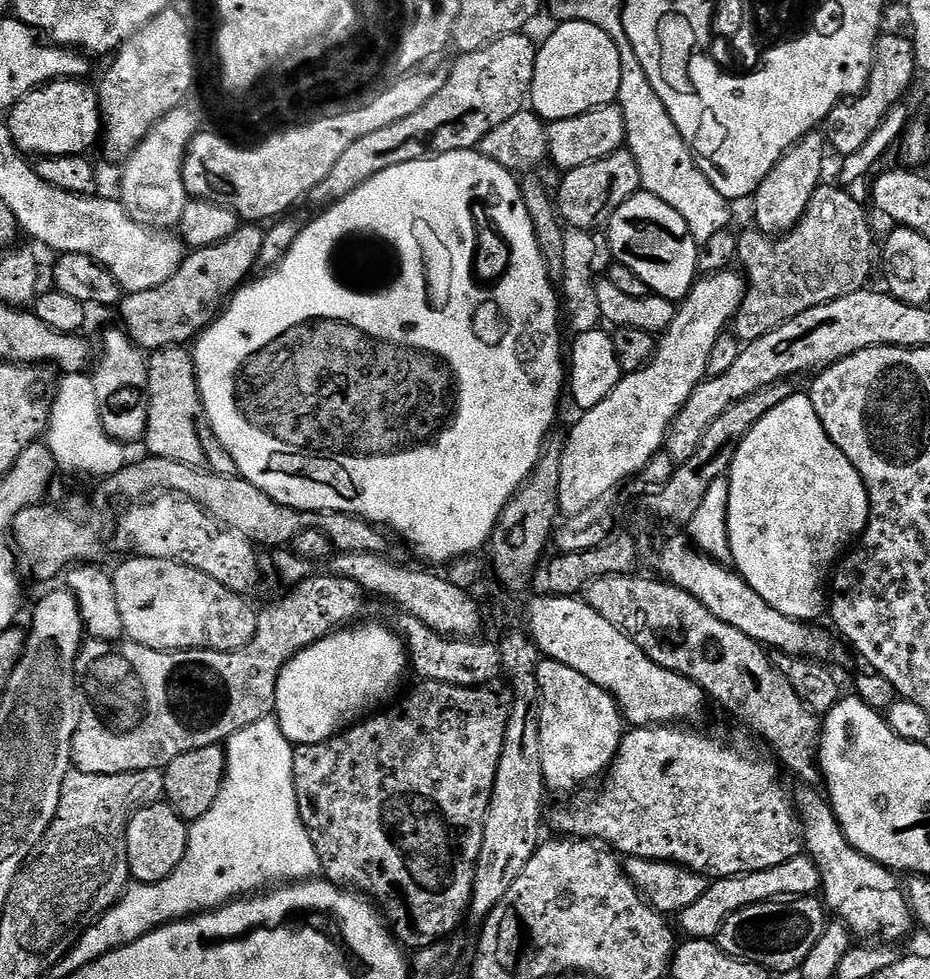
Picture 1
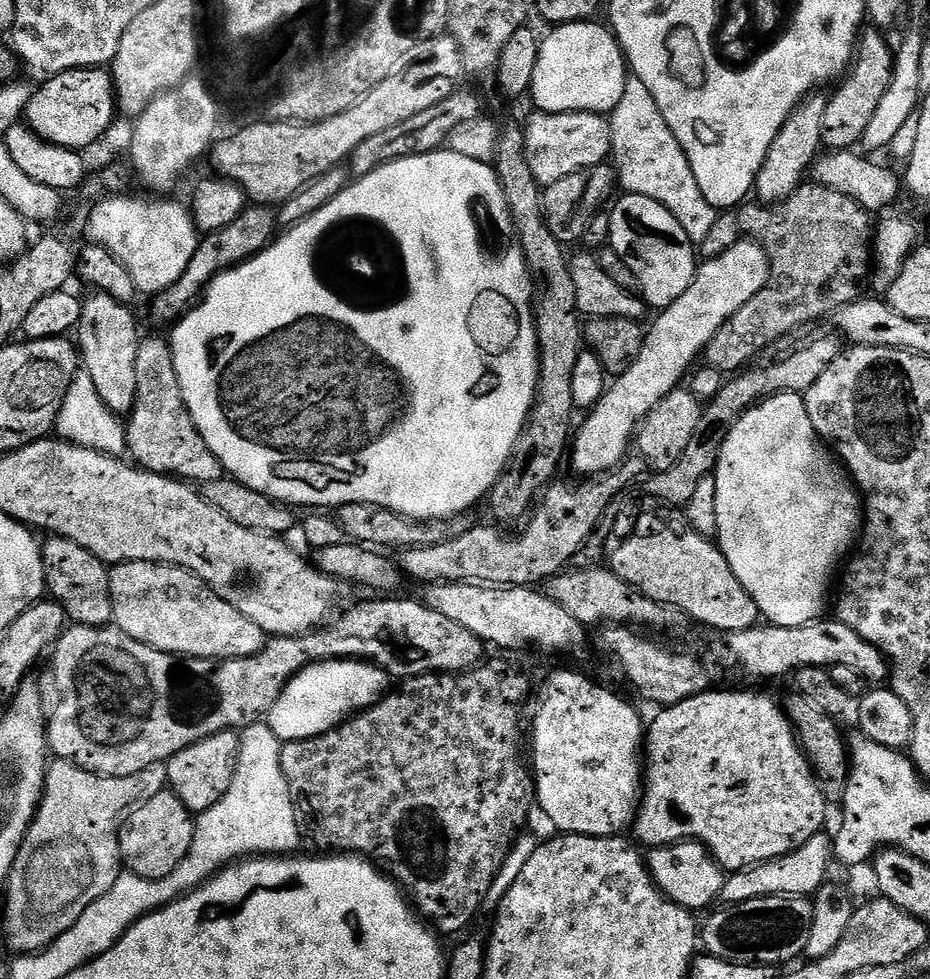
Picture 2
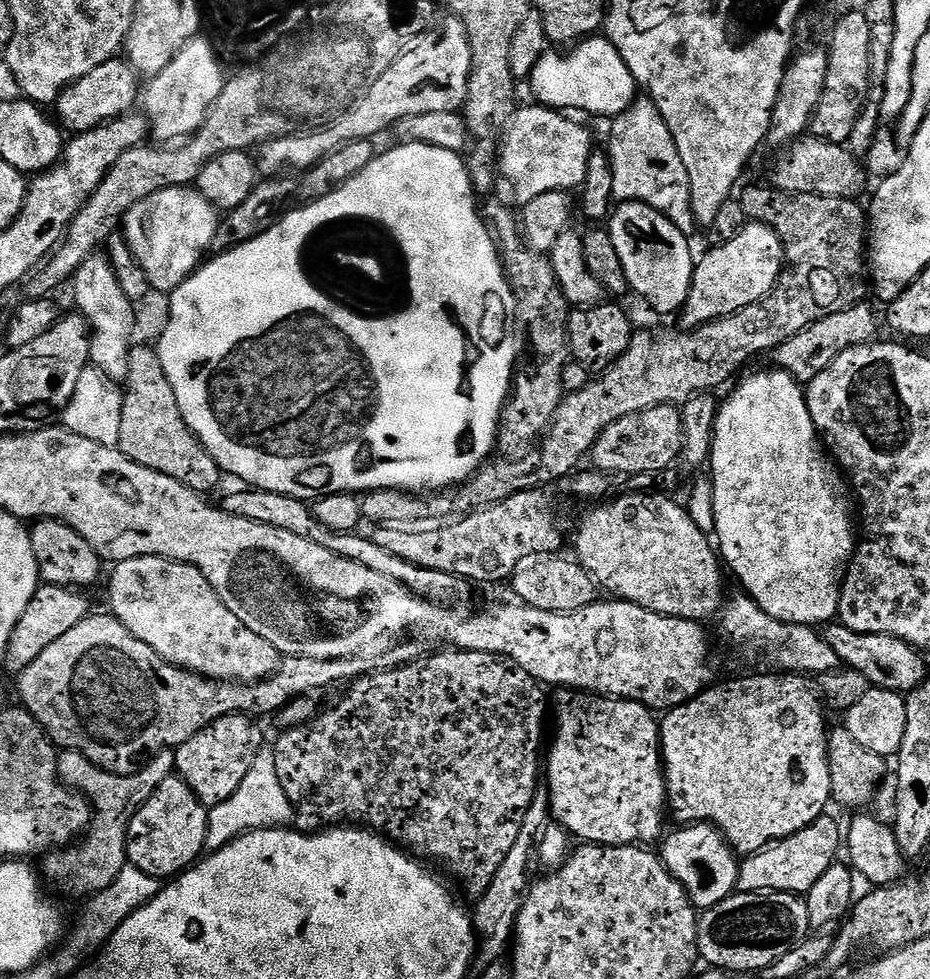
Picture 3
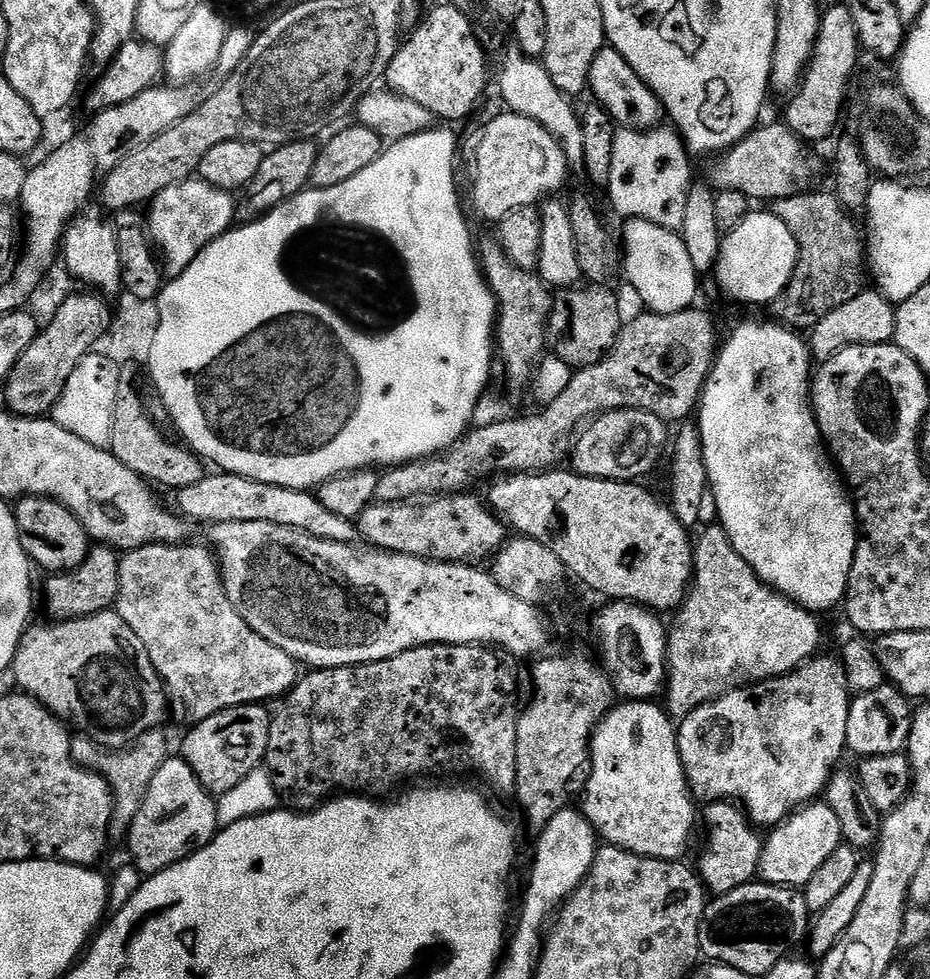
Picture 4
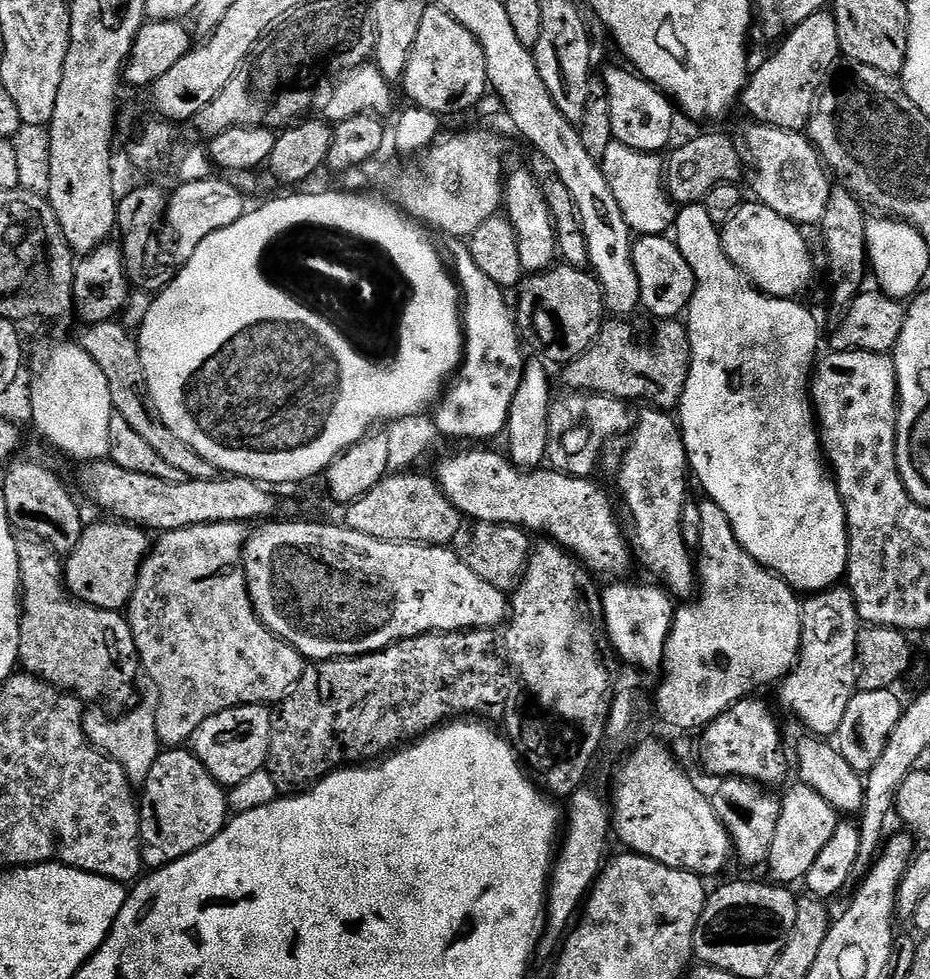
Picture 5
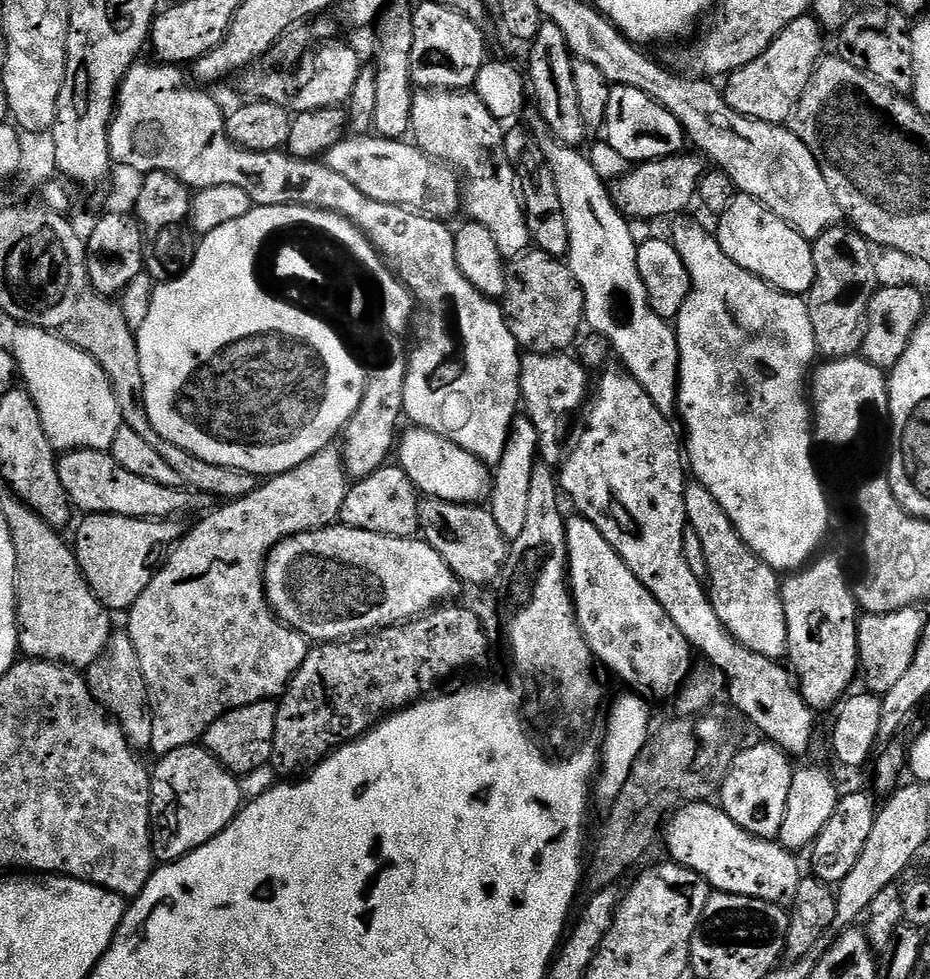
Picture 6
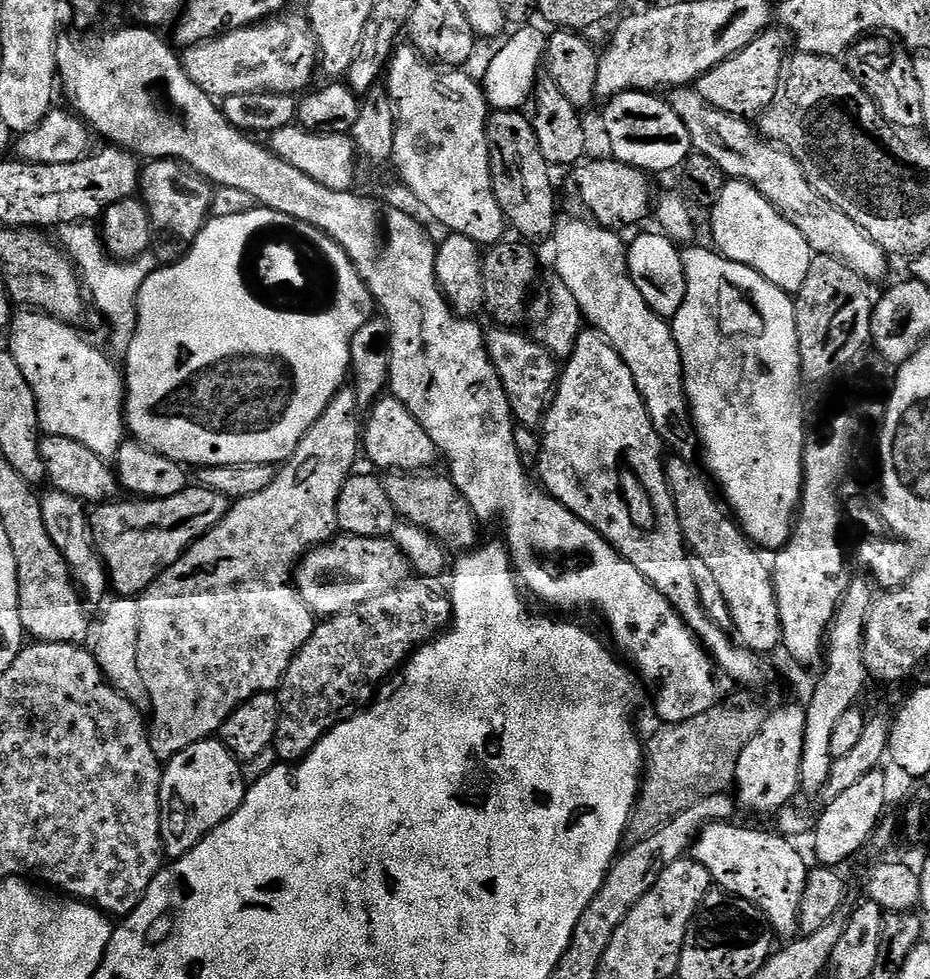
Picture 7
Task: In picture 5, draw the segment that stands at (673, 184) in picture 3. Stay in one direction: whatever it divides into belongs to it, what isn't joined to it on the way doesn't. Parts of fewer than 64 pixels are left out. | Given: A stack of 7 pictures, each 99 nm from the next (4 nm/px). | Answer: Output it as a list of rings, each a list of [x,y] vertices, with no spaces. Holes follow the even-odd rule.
[[[613,142],[606,146],[606,154],[598,163],[606,182],[610,182],[610,191],[618,202],[618,210],[622,210],[622,218],[626,218],[628,231],[637,237],[663,236],[673,231],[678,211],[666,187],[666,164],[663,159],[636,148],[639,147],[628,142]]]

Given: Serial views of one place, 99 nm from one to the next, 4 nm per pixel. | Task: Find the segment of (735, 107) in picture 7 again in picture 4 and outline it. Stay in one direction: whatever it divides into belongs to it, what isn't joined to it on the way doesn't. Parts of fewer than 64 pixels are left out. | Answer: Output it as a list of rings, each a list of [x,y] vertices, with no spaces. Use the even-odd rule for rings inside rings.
[[[847,6],[832,8],[820,18],[820,29],[816,39],[816,49],[808,69],[804,71],[804,79],[799,88],[791,93],[788,109],[782,116],[791,132],[801,140],[824,140],[836,128],[840,120],[840,111],[844,108],[844,95],[848,92],[848,83],[852,80],[852,71],[857,71],[858,61],[862,55],[862,47],[854,30],[854,18]]]

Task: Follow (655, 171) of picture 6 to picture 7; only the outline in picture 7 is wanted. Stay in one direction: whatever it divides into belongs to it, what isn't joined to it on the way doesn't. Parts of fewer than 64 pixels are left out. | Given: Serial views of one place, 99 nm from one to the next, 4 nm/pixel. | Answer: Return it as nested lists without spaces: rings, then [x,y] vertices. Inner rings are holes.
[[[615,158],[608,160],[592,160],[581,163],[575,169],[572,176],[572,184],[580,195],[582,203],[588,207],[587,215],[595,223],[604,228],[621,230],[620,228],[632,228],[640,224],[644,219],[649,219],[654,208],[654,195],[652,196],[652,184],[649,173],[641,168],[635,168],[622,163]]]

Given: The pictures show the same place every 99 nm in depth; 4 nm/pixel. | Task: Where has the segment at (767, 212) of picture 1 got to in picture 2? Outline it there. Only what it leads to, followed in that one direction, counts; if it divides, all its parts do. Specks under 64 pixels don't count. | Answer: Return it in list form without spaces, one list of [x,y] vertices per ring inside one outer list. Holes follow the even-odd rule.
[[[812,94],[801,100],[799,106],[790,114],[790,118],[778,130],[778,138],[762,162],[762,170],[756,175],[754,196],[762,204],[781,204],[790,194],[794,194],[801,184],[805,183],[810,169],[822,152],[822,118],[828,105],[829,97],[824,94]]]

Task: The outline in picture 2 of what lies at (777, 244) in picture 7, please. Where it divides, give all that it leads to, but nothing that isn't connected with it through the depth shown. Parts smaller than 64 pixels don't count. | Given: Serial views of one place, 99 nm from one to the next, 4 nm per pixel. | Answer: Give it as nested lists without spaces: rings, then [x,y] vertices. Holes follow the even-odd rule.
[[[741,238],[737,244],[730,246],[730,250],[726,250],[726,254],[718,254],[718,258],[713,260],[704,260],[697,267],[696,277],[690,282],[686,294],[682,294],[682,298],[678,298],[678,302],[663,309],[657,315],[660,317],[653,322],[652,328],[650,324],[645,331],[642,354],[638,354],[638,362],[634,362],[634,366],[630,366],[630,370],[626,370],[626,374],[615,377],[607,385],[604,397],[597,402],[595,408],[585,415],[588,417],[585,418],[584,425],[581,428],[579,425],[575,429],[574,439],[570,444],[570,464],[572,460],[572,468],[577,472],[577,477],[601,476],[602,473],[617,468],[626,459],[633,447],[637,427],[654,410],[654,406],[658,406],[658,402],[662,402],[662,398],[669,396],[675,388],[681,387],[682,381],[689,375],[693,365],[697,363],[695,360],[699,356],[701,359],[702,353],[714,338],[714,334],[718,334],[718,330],[722,330],[724,323],[738,310],[742,310],[742,306],[746,306],[746,302],[750,302],[750,298],[754,298],[754,294],[758,294],[758,290],[765,288],[771,274],[772,267],[768,261],[766,250],[751,238]]]

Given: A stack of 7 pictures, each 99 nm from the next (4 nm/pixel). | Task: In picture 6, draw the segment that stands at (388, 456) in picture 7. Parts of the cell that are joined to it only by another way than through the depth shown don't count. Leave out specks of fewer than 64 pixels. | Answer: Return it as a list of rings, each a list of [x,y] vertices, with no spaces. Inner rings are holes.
[[[415,426],[409,429],[398,440],[398,467],[408,475],[417,493],[433,500],[477,506],[483,505],[491,497],[494,476],[489,465],[462,446],[450,442],[450,438],[442,438],[442,434]]]

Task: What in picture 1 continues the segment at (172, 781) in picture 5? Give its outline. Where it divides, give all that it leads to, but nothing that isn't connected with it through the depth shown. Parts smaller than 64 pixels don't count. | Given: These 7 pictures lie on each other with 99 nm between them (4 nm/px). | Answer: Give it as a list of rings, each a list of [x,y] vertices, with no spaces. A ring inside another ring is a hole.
[[[166,802],[147,804],[130,818],[126,830],[126,858],[128,875],[137,884],[162,882],[178,870],[178,862],[186,858],[189,821],[183,820]]]

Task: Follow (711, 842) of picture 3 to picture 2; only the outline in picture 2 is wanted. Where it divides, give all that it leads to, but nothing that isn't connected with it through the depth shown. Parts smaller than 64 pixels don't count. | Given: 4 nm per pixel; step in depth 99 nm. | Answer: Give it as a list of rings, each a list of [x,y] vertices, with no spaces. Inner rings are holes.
[[[682,840],[678,844],[654,848],[647,853],[646,863],[653,882],[660,887],[660,892],[667,900],[673,900],[678,907],[689,910],[711,909],[719,901],[726,873],[708,852],[705,844]]]

